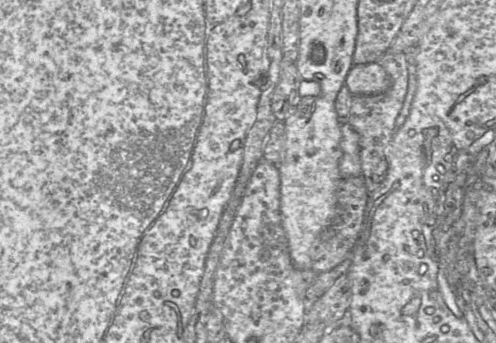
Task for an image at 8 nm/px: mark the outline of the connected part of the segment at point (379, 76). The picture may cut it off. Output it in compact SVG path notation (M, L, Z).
M379 62L353 65L345 86L352 95L380 94L390 87L390 78Z

